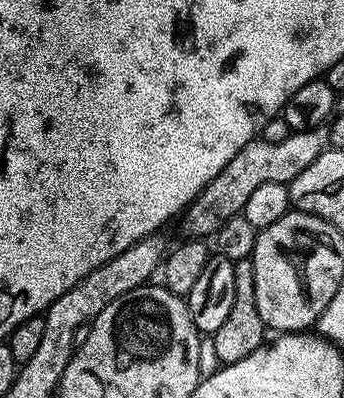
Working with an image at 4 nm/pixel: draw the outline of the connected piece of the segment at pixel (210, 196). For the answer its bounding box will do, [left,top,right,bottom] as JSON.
[187,125,328,235]

